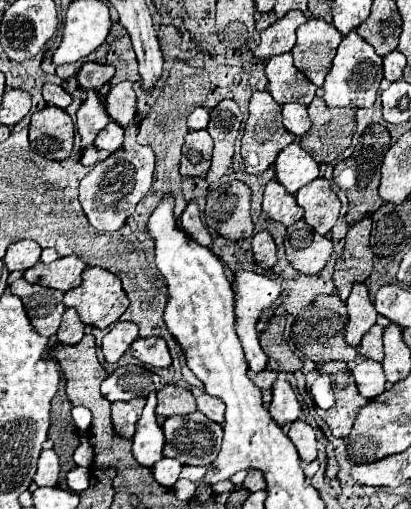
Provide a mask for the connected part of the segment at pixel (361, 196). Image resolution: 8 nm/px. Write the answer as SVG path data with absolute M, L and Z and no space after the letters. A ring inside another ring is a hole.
M368 125L366 131L360 135L358 145L354 147L354 153L336 165L334 183L348 197L348 211L344 215L344 221L348 225L354 225L354 223L362 221L364 217L370 217L382 205L382 199L378 195L380 165L382 165L382 159L388 149L390 149L390 135L388 135L386 127L384 125Z

